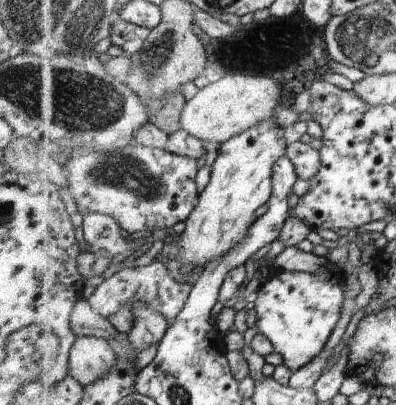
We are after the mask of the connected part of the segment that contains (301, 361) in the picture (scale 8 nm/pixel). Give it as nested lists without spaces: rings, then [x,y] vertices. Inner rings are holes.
[[[332,263],[318,273],[281,270],[260,285],[256,292],[257,298],[253,303],[257,318],[255,323],[257,333],[262,333],[270,339],[274,349],[282,357],[283,364],[294,373],[309,365],[325,350],[330,337],[337,329],[342,317],[342,307],[345,304],[345,274],[340,265]]]

